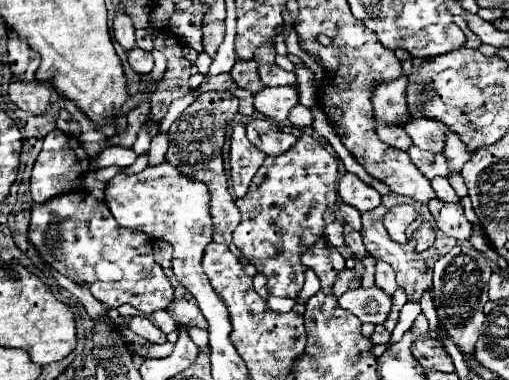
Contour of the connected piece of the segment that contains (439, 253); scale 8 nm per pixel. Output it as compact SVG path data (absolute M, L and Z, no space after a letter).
M388 193L382 196L380 207L378 207L374 213L368 211L368 213L362 215L362 231L360 231L360 233L362 233L362 237L364 237L364 245L366 245L368 253L370 253L374 259L382 259L382 261L390 263L392 269L396 271L396 281L398 281L398 285L400 285L400 287L404 289L404 293L408 295L408 301L416 301L416 303L418 303L418 301L422 299L422 293L426 293L426 291L432 293L432 267L434 267L434 263L436 263L440 257L444 257L444 255L456 245L456 239L452 239L452 237L448 237L446 233L442 233L439 229L435 229L436 241L434 241L434 245L432 245L430 249L422 251L422 253L416 253L416 251L414 251L414 241L410 241L410 243L406 243L406 245L400 245L400 243L392 241L392 239L386 235L386 229L384 229L384 215L386 215L388 209L393 207L393 205L410 202L412 205L416 206L418 213L420 213L416 221L414 221L415 223L422 223L422 221L434 222L427 206L420 205L420 203L417 203L413 199L408 199L408 197L401 197L395 193Z

